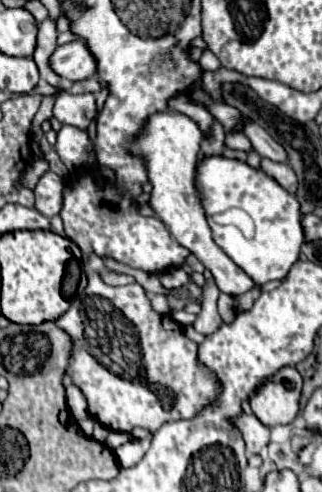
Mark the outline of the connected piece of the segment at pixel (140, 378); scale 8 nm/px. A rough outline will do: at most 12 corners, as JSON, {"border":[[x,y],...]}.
{"border":[[88,278],[56,326],[108,430],[156,432],[222,394],[140,284]]}

